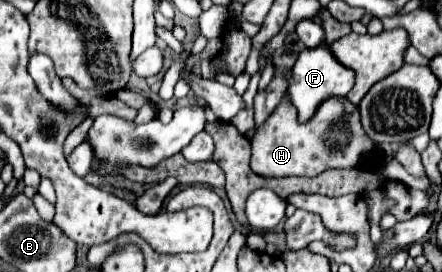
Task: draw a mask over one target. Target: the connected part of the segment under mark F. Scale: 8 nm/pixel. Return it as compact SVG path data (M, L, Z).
M327 46L313 50L305 48L303 52L299 52L299 58L293 66L293 76L289 80L287 94L291 104L297 108L299 118L305 122L317 110L317 104L321 104L321 100L329 96L347 96L353 84L355 84L355 72L351 68L345 68Z

